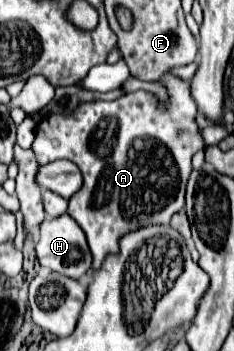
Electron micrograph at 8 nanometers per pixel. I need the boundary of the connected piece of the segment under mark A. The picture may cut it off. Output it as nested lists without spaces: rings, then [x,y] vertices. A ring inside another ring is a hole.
[[[165,71],[159,83],[167,89],[167,99],[161,101],[151,91],[125,93],[115,101],[87,101],[77,105],[69,115],[47,115],[35,133],[33,153],[37,163],[51,163],[57,159],[73,161],[83,175],[83,187],[69,199],[69,215],[79,223],[87,235],[87,243],[93,255],[93,269],[99,269],[107,255],[119,253],[119,241],[123,235],[147,225],[169,225],[171,217],[185,205],[185,185],[191,173],[191,157],[203,149],[201,127],[197,125],[197,105],[189,91],[189,81]]]

